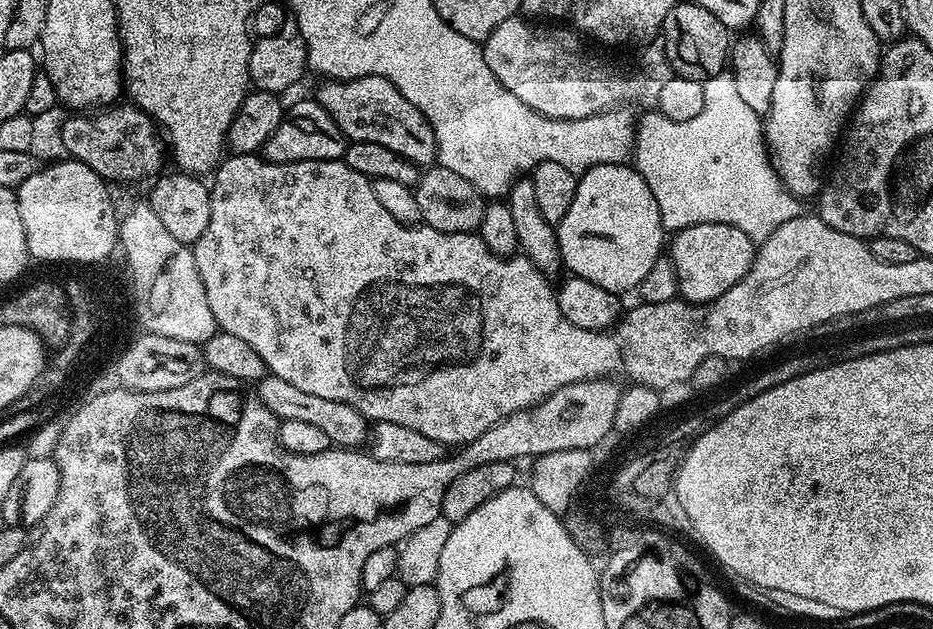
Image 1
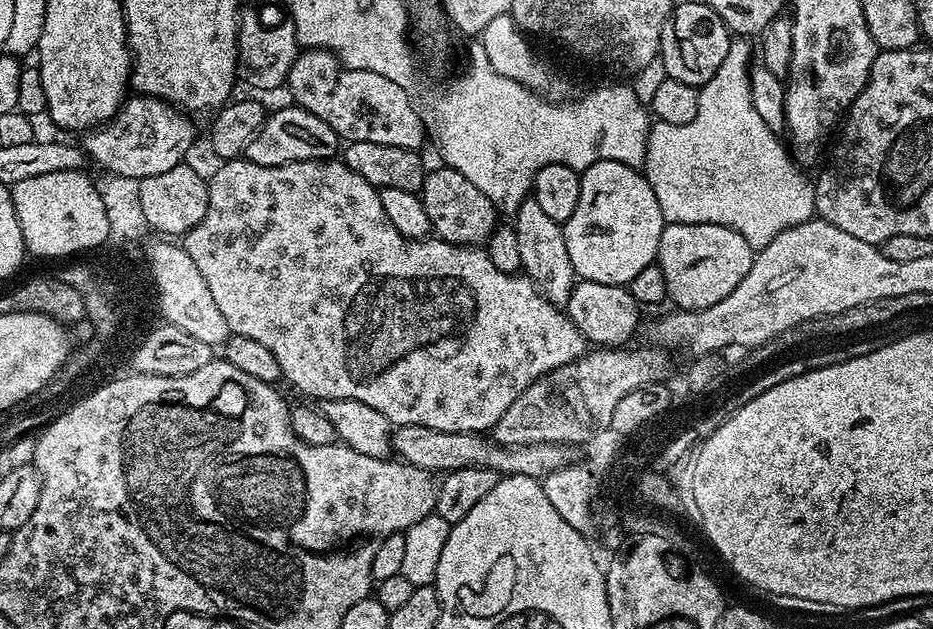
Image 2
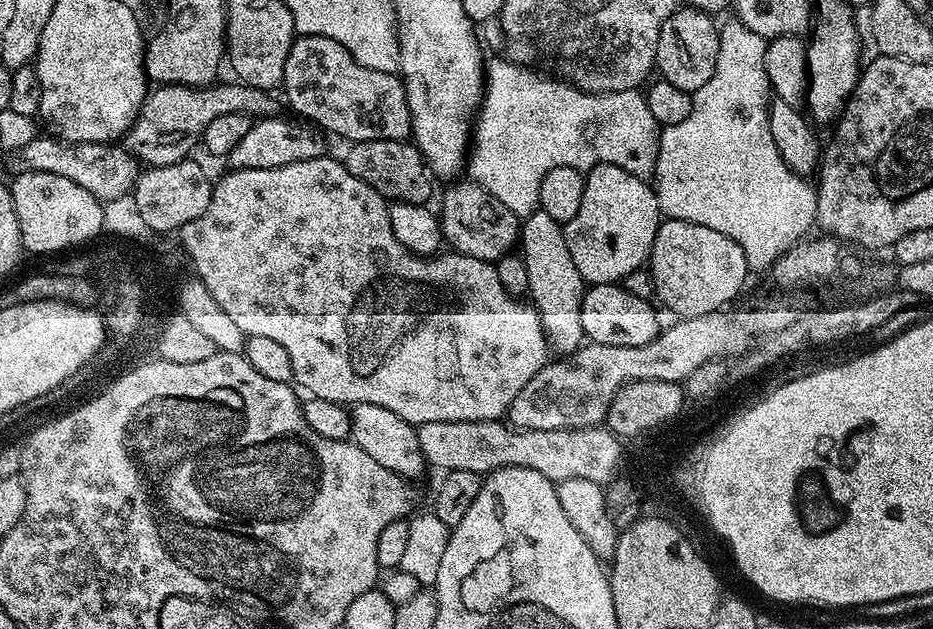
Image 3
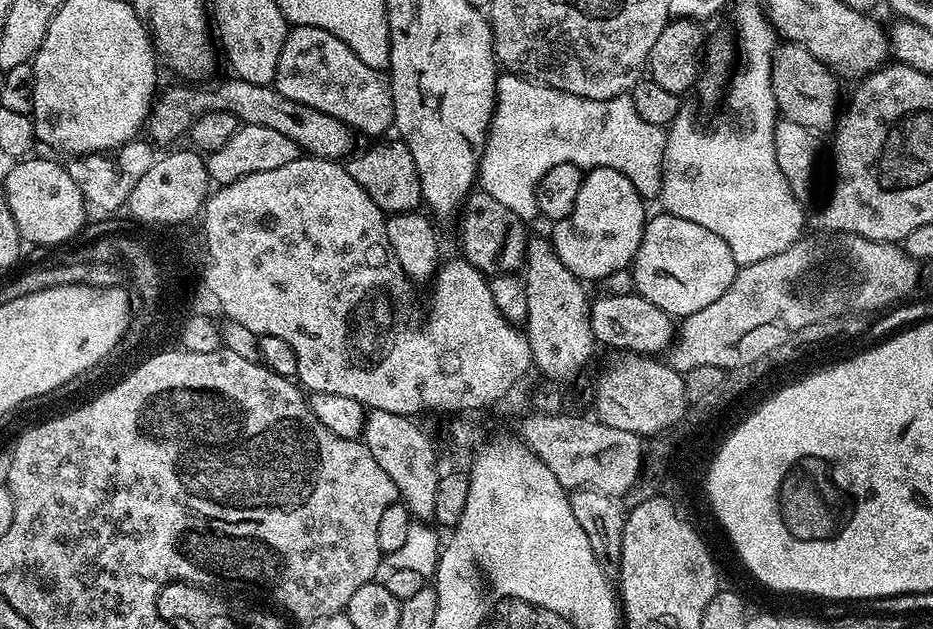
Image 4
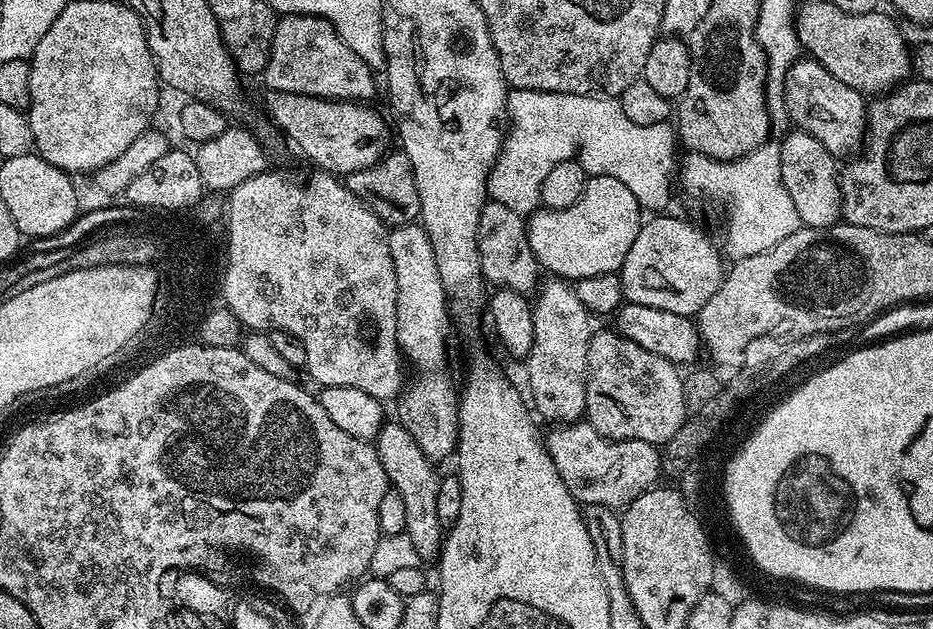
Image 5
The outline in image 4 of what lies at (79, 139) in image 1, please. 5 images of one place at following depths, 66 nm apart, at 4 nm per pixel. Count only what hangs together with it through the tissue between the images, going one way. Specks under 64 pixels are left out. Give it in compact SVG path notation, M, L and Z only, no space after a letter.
M227 78L228 80L209 79L195 86L172 88L164 97L155 101L154 107L146 121L146 132L157 145L172 146L180 135L187 133L192 121L207 112L229 112L240 124L254 126L270 126L270 130L278 130L278 134L286 134L307 155L319 156L321 160L343 161L353 151L353 129L343 124L330 114L322 114L322 110L314 110L302 102L294 102L294 98L286 98L274 86L255 84L245 80Z

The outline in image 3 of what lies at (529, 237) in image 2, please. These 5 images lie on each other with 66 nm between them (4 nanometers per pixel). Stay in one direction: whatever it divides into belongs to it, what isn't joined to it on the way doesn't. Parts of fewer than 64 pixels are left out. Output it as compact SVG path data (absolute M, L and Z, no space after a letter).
M539 210L523 217L520 225L518 252L526 266L528 279L527 295L530 303L540 315L540 321L551 347L557 353L571 354L585 343L586 337L580 321L580 307L586 291L586 281L578 274L574 258L570 258L570 248L566 246L564 229L554 222L550 214Z

